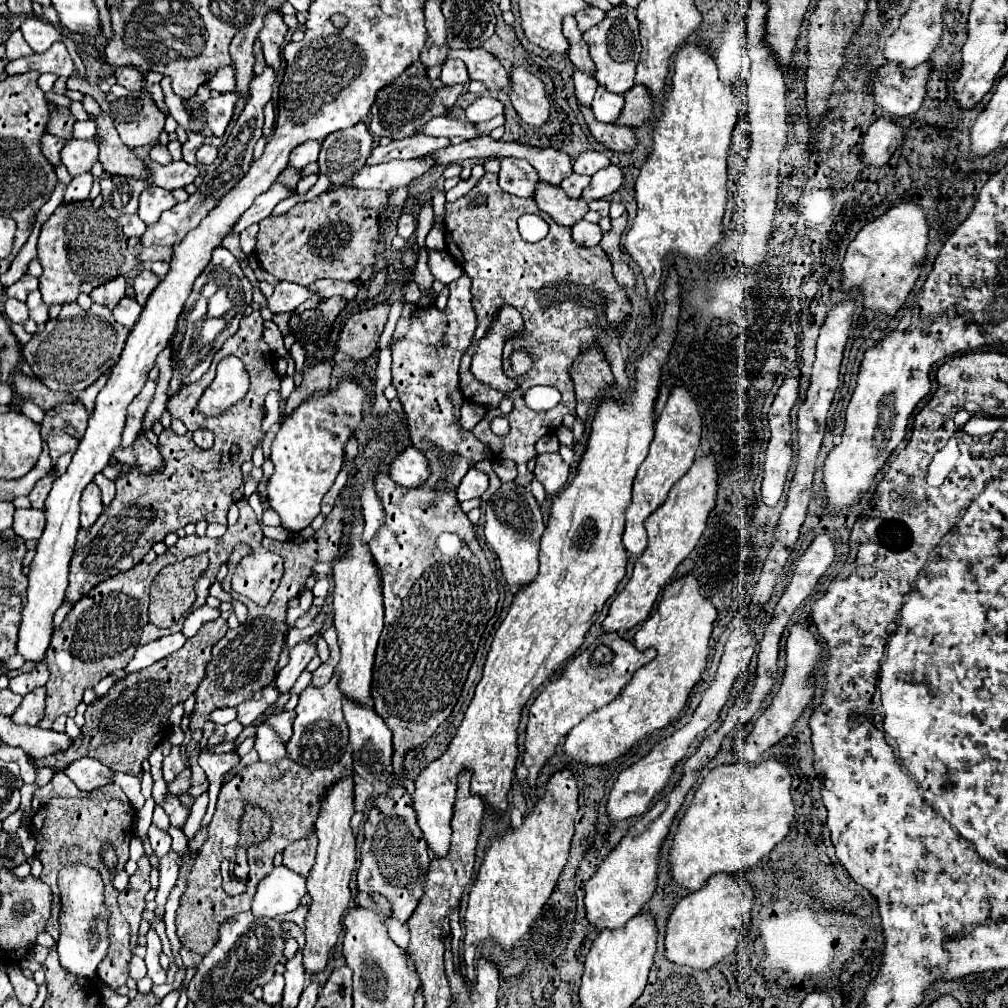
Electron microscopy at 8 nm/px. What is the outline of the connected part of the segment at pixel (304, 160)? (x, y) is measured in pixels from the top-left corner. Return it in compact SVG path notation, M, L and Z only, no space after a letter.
M307 140L305 144L301 144L301 146L297 146L293 152L291 152L291 164L295 166L295 168L305 168L307 164L311 164L311 162L315 162L317 160L317 156L319 156L319 150L321 150L321 142L317 142L317 140Z

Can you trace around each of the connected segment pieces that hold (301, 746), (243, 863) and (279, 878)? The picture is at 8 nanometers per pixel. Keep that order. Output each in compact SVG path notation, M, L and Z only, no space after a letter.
M333 674L333 678L325 686L321 688L307 686L299 694L299 704L295 708L297 718L293 726L293 736L287 742L287 756L291 760L303 766L309 766L309 768L331 768L347 752L349 730L347 730L347 724L341 712L343 694L337 688L337 684L339 684L339 676Z
M257 806L245 808L245 816L241 816L241 828L239 828L239 842L237 842L237 866L235 866L235 876L245 880L249 874L249 864L247 864L247 848L251 844L257 844L259 840L265 840L269 834L271 820L267 812L261 812Z
M275 866L259 884L251 902L251 912L257 918L273 918L293 912L299 900L307 894L305 878L285 866Z

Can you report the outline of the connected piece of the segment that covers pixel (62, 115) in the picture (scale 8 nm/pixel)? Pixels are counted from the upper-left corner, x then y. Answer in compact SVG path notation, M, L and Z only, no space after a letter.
M51 104L49 106L49 124L47 124L47 132L53 134L53 136L59 136L59 138L71 138L71 128L75 124L73 118L69 118L67 114L67 108L63 106L57 106L57 104Z

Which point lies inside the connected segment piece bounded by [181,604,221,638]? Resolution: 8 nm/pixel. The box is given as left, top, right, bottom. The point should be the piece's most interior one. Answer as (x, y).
(197, 618)

